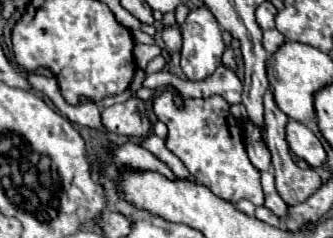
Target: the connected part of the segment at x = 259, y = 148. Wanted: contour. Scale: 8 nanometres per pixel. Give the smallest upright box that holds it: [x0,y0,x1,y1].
[241,120,271,172]

